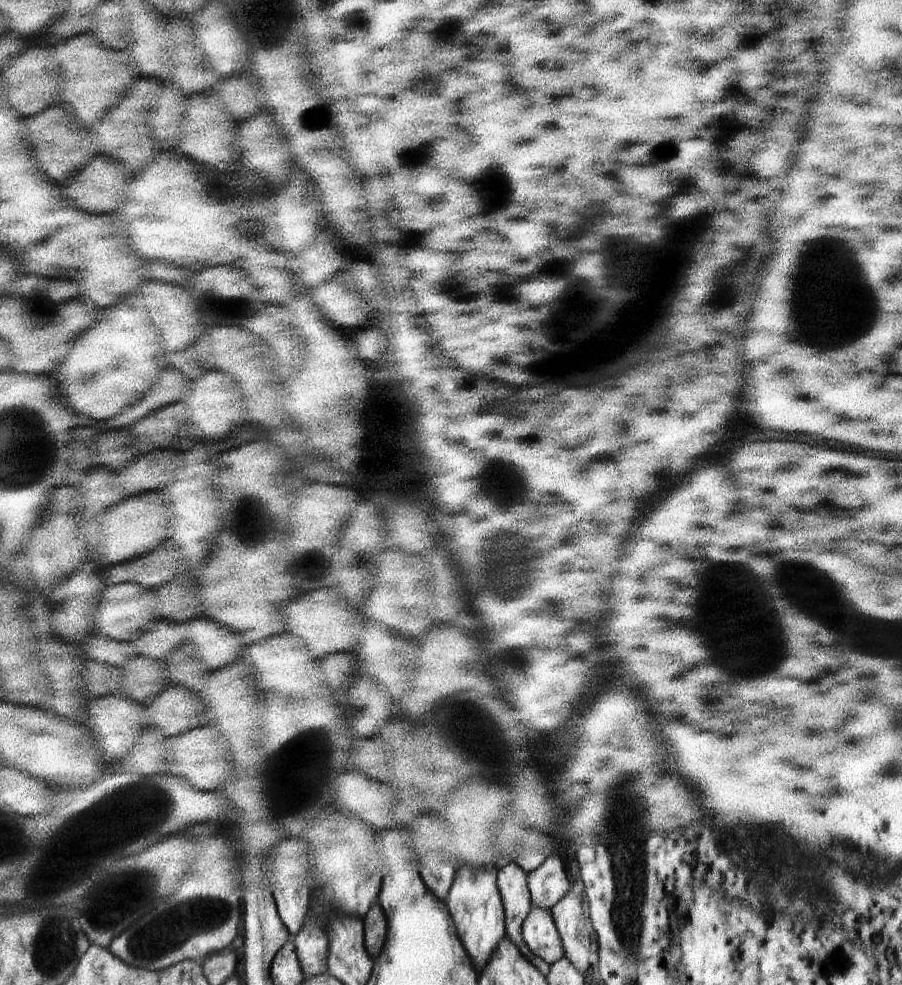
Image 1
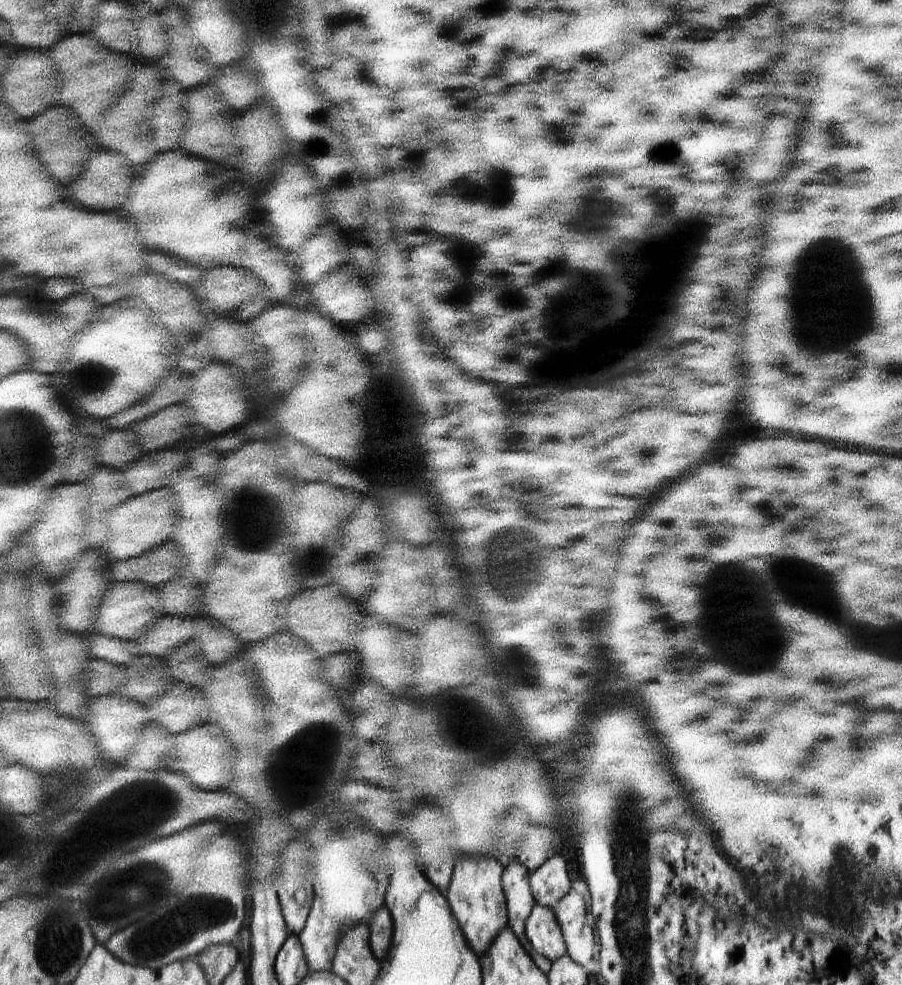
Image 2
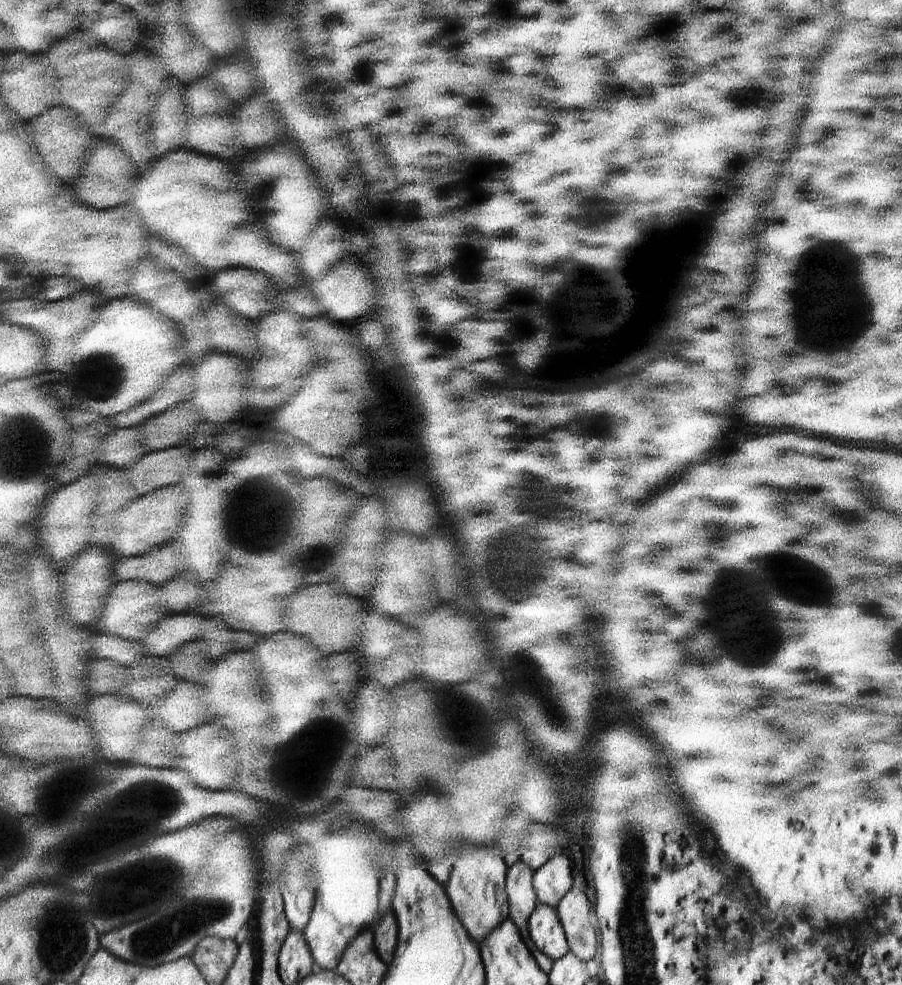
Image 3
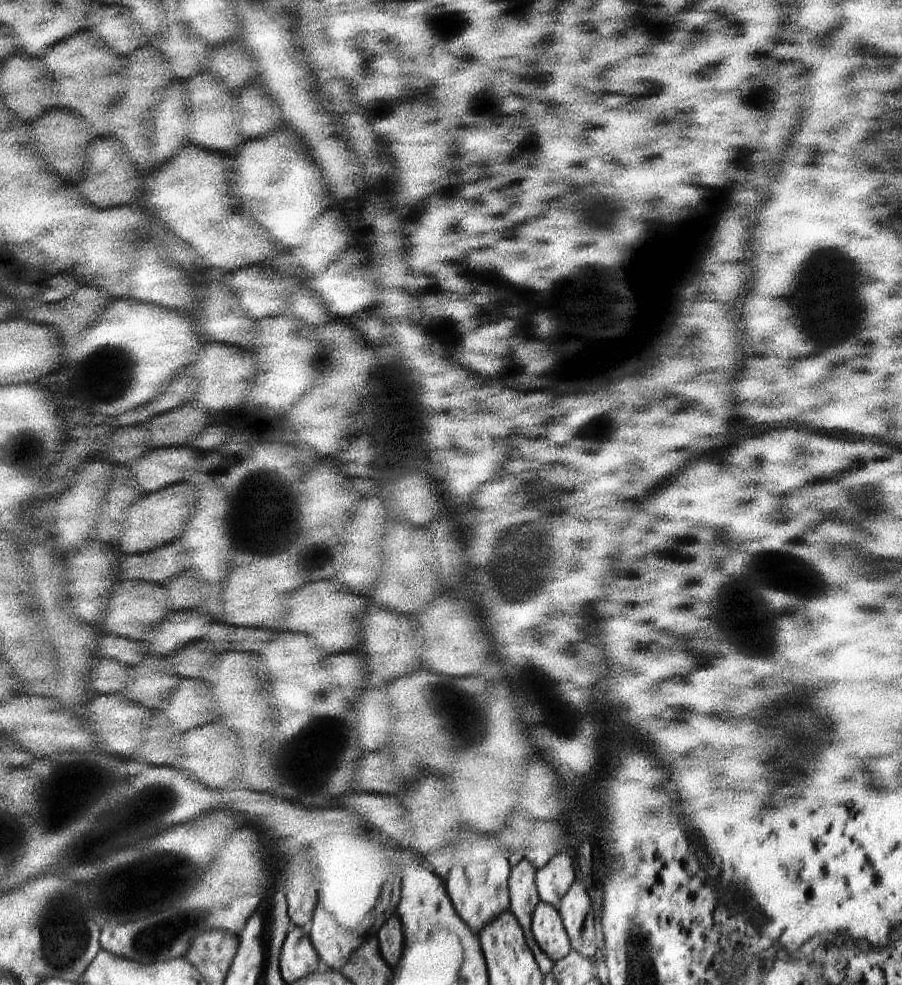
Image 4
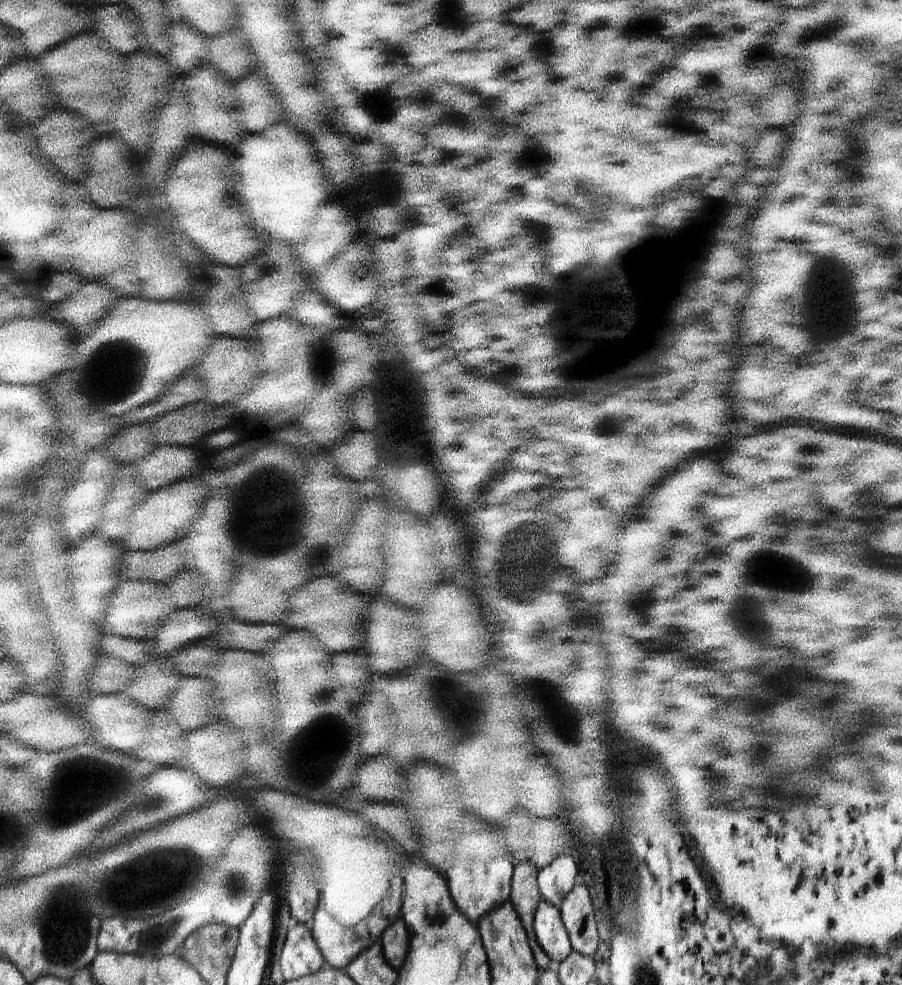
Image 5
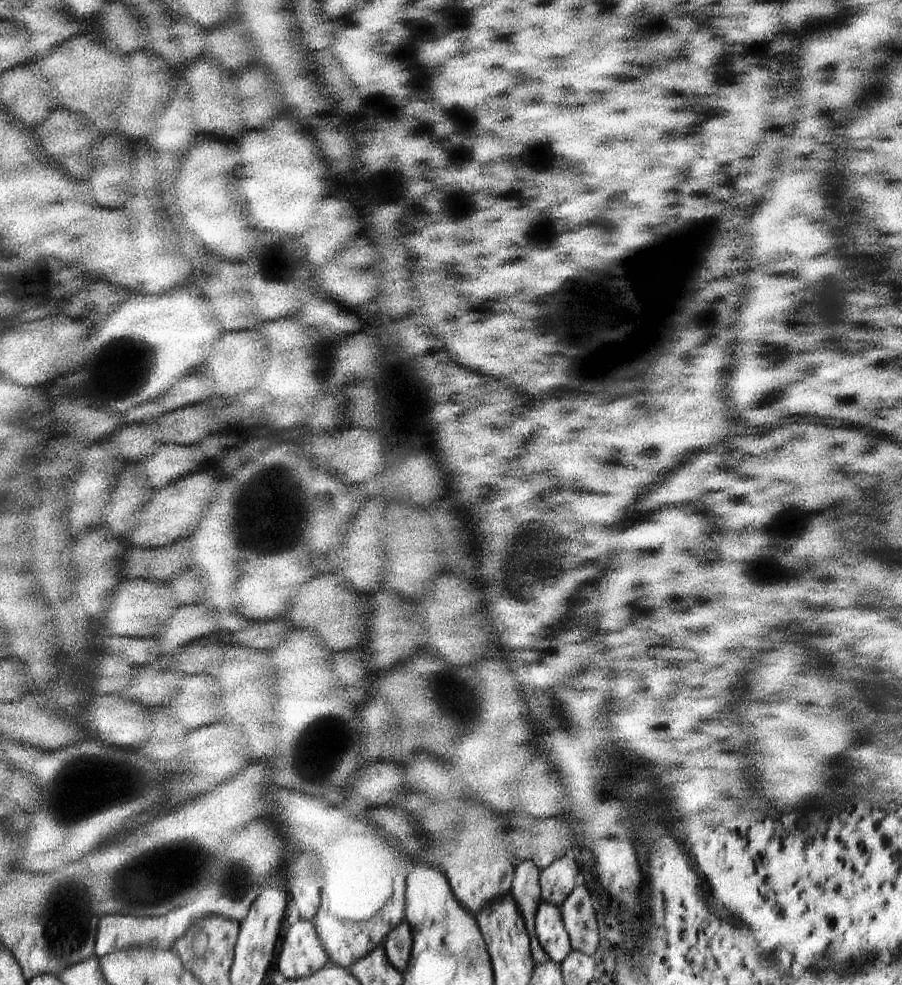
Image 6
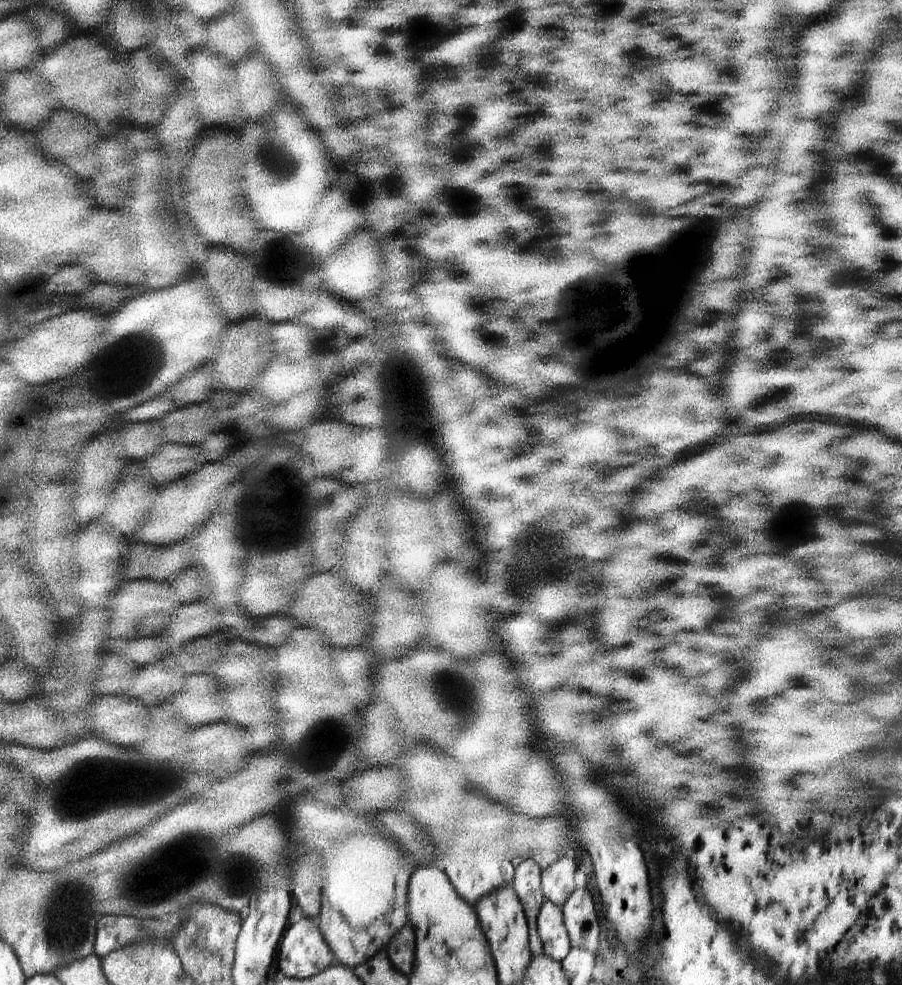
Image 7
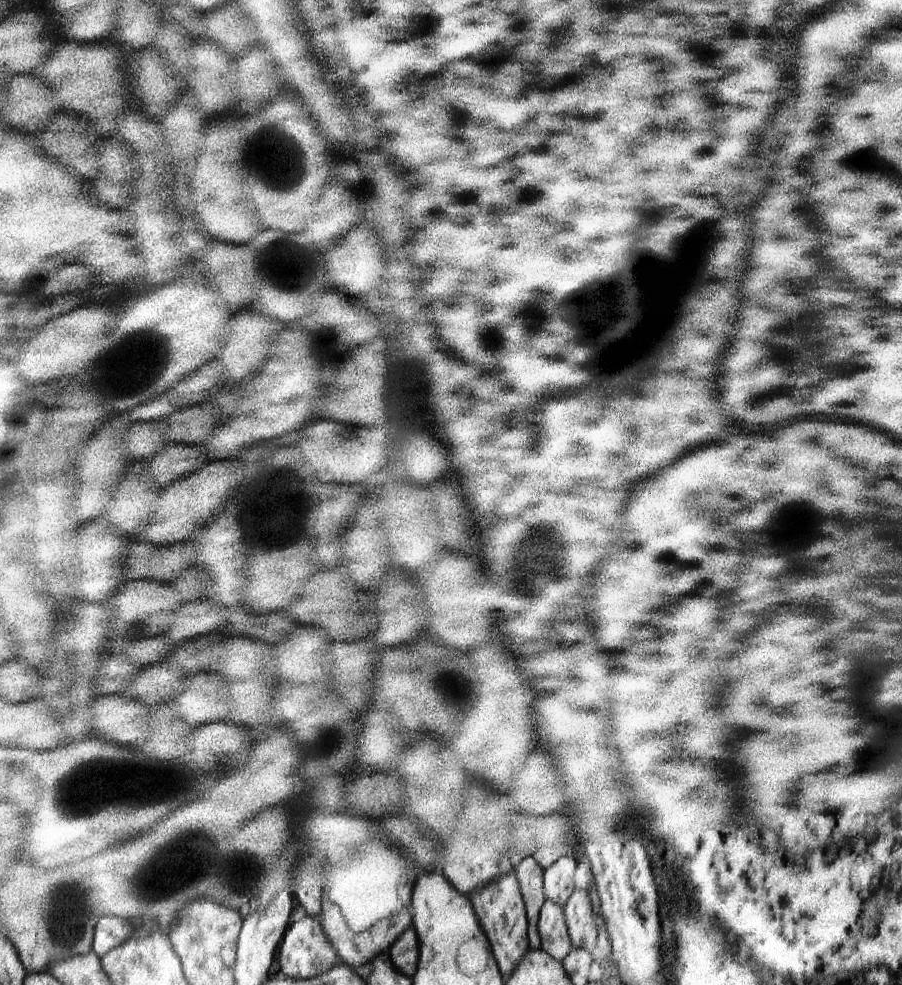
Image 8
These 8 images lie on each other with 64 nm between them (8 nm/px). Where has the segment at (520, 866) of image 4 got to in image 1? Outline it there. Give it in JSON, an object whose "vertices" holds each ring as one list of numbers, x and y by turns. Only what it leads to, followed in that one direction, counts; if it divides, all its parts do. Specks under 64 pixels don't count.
{"vertices":[[512,862,498,869,496,883,505,910,506,934,512,942,522,948,522,923,533,907,528,890,527,873]]}

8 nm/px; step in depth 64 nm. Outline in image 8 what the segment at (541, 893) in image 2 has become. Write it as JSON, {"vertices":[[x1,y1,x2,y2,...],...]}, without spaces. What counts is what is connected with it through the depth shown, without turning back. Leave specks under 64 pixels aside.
{"vertices":[[563,855,551,866,543,869,543,890,545,898,561,907,574,891,573,873,577,862,572,855]]}

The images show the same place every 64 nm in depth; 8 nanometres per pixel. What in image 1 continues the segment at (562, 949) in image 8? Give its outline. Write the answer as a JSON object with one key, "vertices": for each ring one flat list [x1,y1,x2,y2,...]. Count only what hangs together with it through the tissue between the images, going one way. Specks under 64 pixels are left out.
{"vertices":[[533,905,522,923,522,938,534,956,542,958,546,964,553,965,564,957,560,934,548,910]]}

